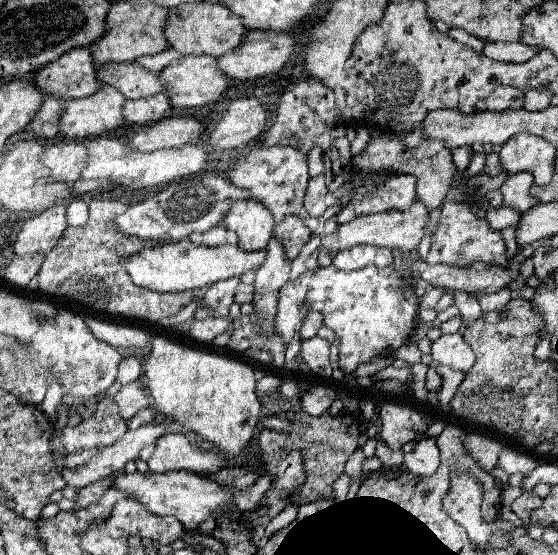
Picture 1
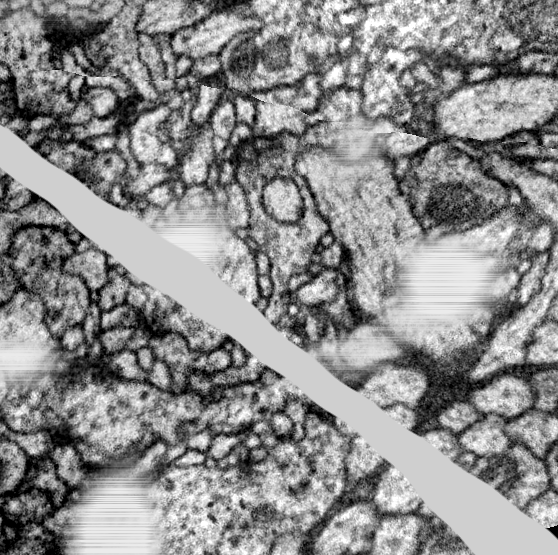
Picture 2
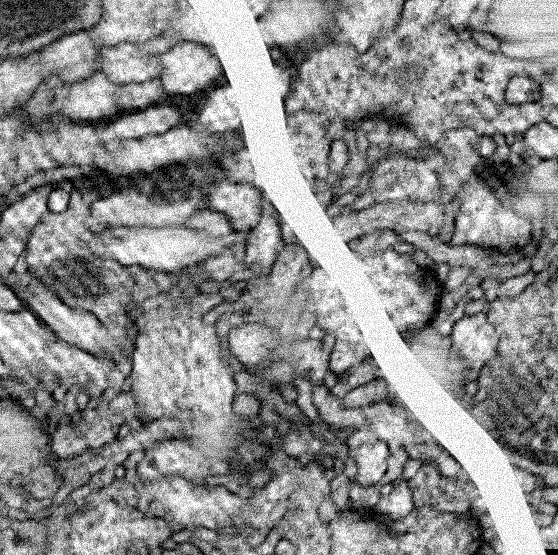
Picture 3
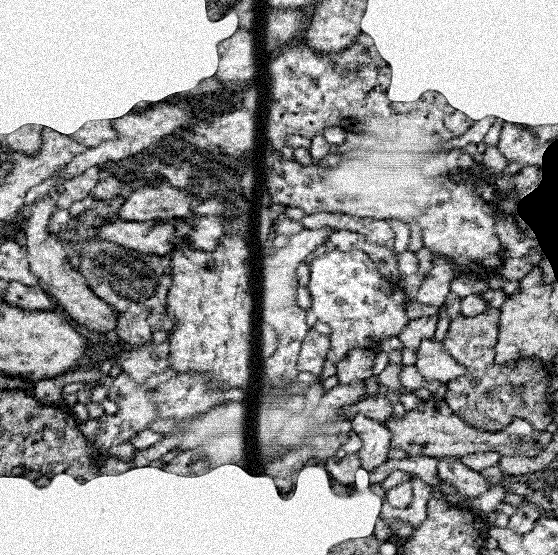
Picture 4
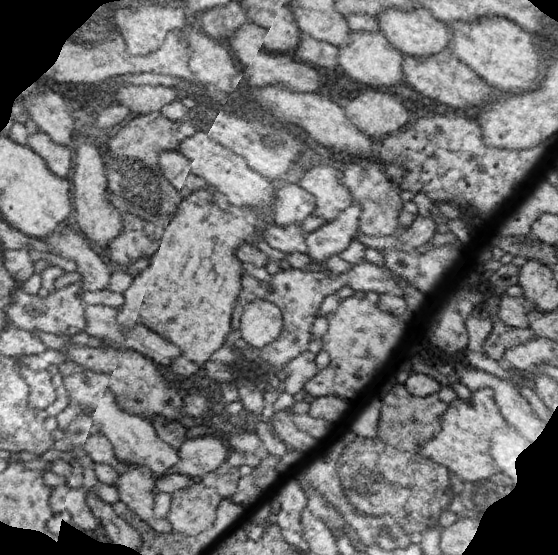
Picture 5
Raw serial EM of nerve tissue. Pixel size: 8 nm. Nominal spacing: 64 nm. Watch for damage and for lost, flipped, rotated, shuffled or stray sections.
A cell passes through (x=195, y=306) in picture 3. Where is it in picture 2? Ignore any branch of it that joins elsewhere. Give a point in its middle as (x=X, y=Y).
(x=330, y=257)

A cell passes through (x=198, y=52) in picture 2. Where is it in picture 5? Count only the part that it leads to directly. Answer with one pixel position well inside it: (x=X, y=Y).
(x=134, y=438)

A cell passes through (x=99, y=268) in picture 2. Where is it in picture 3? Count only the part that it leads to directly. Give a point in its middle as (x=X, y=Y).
(x=471, y=334)

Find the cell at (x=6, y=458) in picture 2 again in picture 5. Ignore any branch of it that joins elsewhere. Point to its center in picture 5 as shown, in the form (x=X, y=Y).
(x=524, y=359)

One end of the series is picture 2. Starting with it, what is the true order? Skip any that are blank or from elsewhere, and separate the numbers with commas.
2, 4, 5, 3, 1

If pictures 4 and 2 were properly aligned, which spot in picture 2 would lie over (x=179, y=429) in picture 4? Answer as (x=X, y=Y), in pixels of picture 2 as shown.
(x=339, y=80)

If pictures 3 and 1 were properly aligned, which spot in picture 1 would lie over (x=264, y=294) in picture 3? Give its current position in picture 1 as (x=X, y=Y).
(x=272, y=317)

